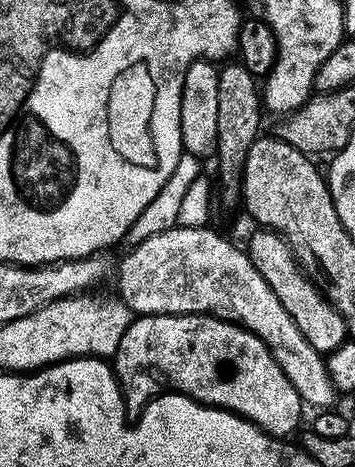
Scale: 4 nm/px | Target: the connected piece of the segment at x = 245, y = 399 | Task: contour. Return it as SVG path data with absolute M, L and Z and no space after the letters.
M205 314L197 316L138 316L131 319L128 330L124 330L124 338L120 338L120 346L112 358L112 367L114 369L114 376L122 388L122 399L125 400L126 407L131 413L141 413L151 400L161 397L165 393L179 392L181 396L187 396L201 404L207 404L209 408L223 408L225 412L234 412L237 416L243 416L245 420L250 420L255 426L270 436L290 438L293 437L290 435L294 431L296 431L295 433L299 431L298 423L302 420L304 405L300 394L296 390L296 386L292 386L292 382L288 380L288 374L284 374L284 370L280 370L276 358L268 350L266 343L255 332L248 331L241 324L231 324L228 320L221 320L215 316L207 316Z

